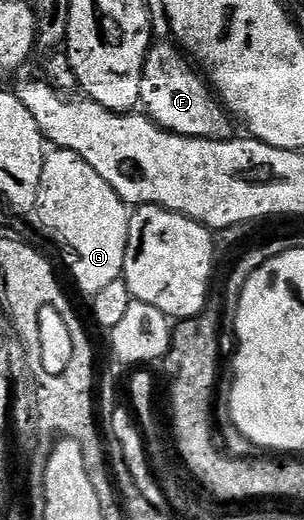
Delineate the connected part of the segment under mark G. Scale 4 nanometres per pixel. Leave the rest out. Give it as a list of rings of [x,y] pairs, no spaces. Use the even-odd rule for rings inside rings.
[[[52,148],[44,156],[35,213],[40,223],[67,248],[67,261],[81,292],[93,295],[122,278],[131,222],[129,206],[81,155]]]

